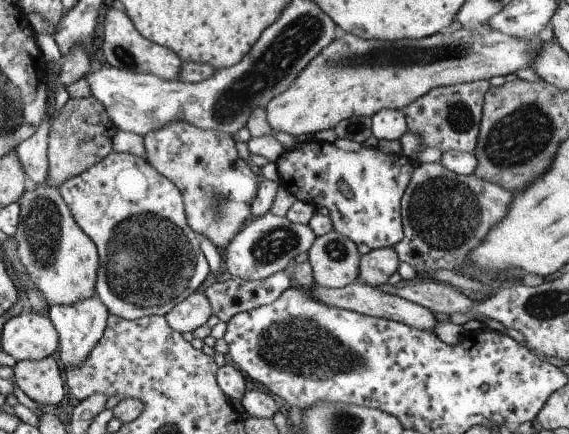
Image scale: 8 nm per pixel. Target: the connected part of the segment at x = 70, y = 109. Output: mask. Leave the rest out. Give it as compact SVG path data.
M93 97L69 98L62 111L47 130L47 173L43 184L60 186L65 180L84 172L89 166L102 160L111 151L111 140L117 128L108 120L104 107Z

